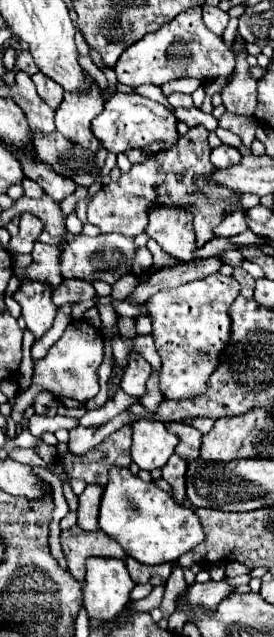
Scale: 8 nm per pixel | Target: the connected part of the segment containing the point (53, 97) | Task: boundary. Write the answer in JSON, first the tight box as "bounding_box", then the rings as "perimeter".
{"bounding_box":[32,74,64,110],"perimeter":[[[32,74],[32,80],[36,84],[36,90],[38,90],[38,96],[52,108],[56,110],[62,102],[62,96],[64,96],[64,90],[60,90],[60,86],[56,86],[56,82],[52,82],[52,78],[48,78],[46,74]]]}

